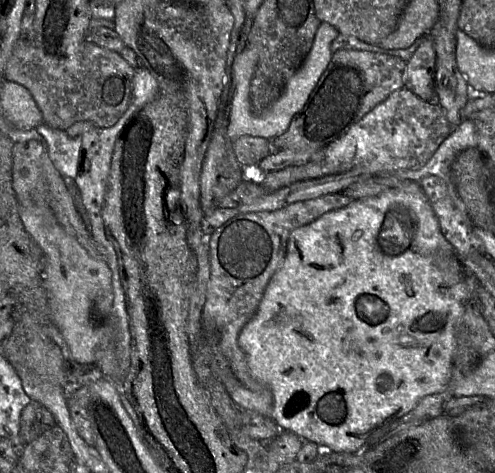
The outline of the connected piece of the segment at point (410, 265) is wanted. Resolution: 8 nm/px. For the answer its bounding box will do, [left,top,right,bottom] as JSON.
[238,180,478,453]

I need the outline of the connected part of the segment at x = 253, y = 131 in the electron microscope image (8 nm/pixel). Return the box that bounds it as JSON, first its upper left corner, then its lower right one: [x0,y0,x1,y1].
[226,23,339,141]

